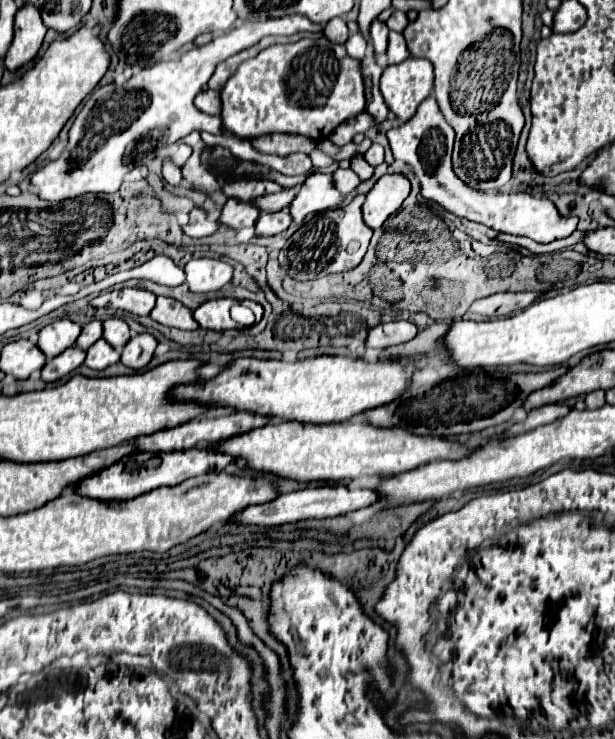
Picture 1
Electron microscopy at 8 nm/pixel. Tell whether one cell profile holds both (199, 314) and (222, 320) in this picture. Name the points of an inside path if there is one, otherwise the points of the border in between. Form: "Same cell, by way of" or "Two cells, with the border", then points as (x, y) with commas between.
Same cell, by way of (213, 314)

